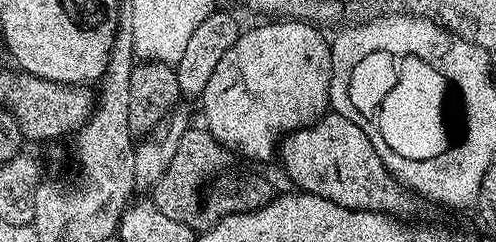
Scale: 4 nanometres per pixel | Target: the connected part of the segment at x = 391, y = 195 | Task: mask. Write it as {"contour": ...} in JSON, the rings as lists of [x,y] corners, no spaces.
{"contour":[[[330,113],[310,127],[302,127],[299,131],[290,132],[280,143],[280,164],[289,182],[301,192],[324,197],[328,201],[332,201],[336,205],[344,205],[348,209],[383,211],[385,215],[410,217],[406,215],[412,214],[420,202],[419,196],[409,187],[402,186],[384,165],[384,161],[380,161],[376,149],[372,147],[372,141],[368,141],[368,137],[362,132],[360,125],[348,121],[348,117],[345,115]]]}

